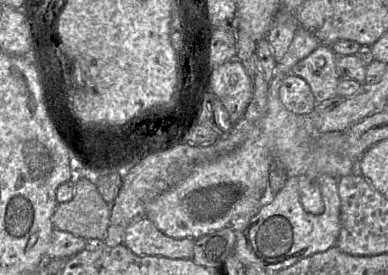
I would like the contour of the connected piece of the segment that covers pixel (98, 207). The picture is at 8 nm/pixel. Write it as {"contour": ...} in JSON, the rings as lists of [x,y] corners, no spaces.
{"contour":[[[75,177],[73,198],[64,203],[58,203],[52,223],[55,229],[69,232],[88,242],[103,241],[110,222],[111,204],[108,204],[99,193],[95,184],[85,177]]]}

